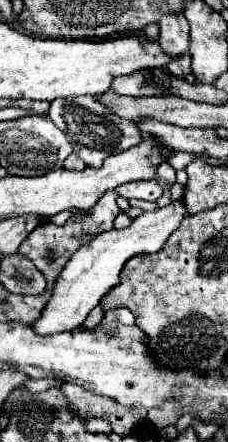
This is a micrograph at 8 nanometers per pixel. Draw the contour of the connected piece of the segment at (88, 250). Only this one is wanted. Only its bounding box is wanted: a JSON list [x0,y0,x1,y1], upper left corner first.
[33,201,185,337]

